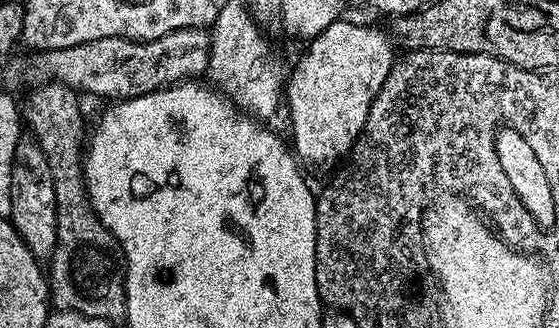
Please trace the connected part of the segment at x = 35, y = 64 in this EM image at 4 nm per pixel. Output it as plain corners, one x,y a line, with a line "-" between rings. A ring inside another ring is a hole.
200,28
172,31
151,41
109,37
80,43
76,47
38,51
33,56
30,61
31,82
59,81
61,85
83,94
125,99
167,89
179,81
189,81
205,74
210,62
210,35
205,28

